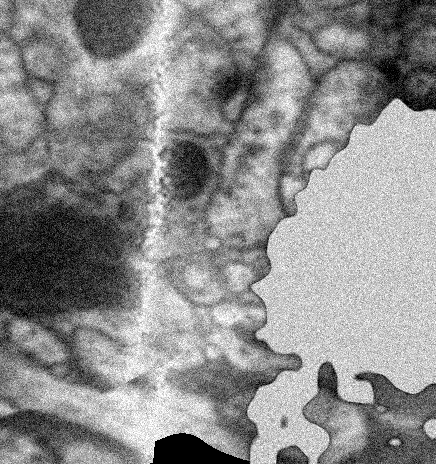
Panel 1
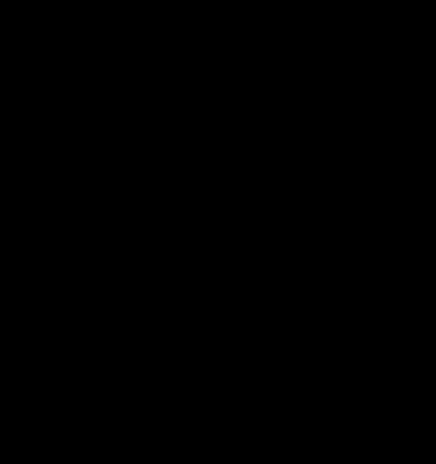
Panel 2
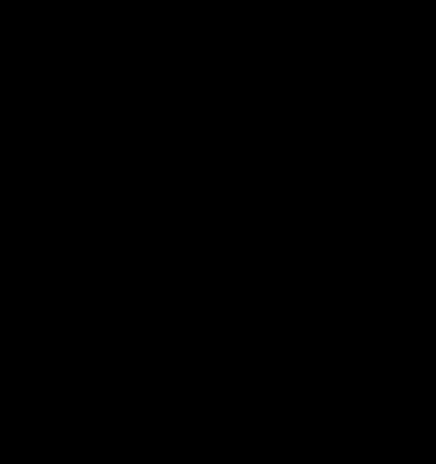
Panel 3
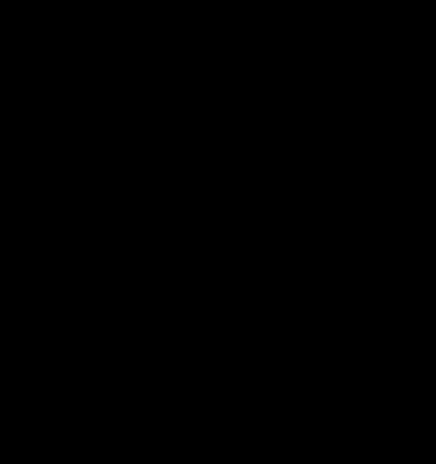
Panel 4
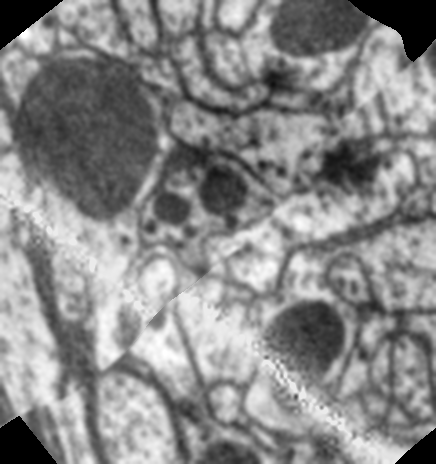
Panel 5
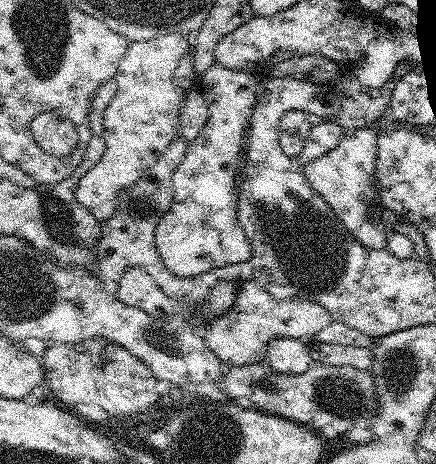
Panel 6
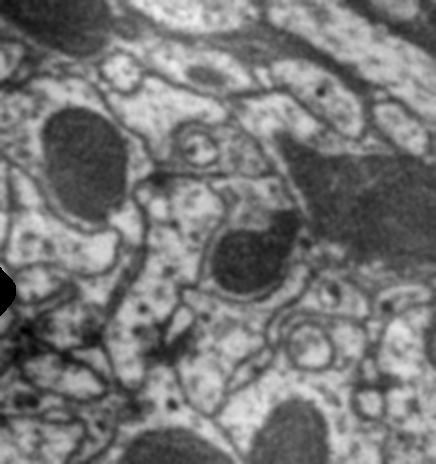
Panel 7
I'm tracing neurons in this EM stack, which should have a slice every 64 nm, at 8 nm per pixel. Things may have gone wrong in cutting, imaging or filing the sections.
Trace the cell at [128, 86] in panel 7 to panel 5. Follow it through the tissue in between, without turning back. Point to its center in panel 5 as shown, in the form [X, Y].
[224, 400]

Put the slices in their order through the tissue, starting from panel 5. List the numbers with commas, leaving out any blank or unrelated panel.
5, 1, 7, 6

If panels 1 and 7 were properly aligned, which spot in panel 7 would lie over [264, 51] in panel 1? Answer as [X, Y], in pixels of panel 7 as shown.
[145, 371]

